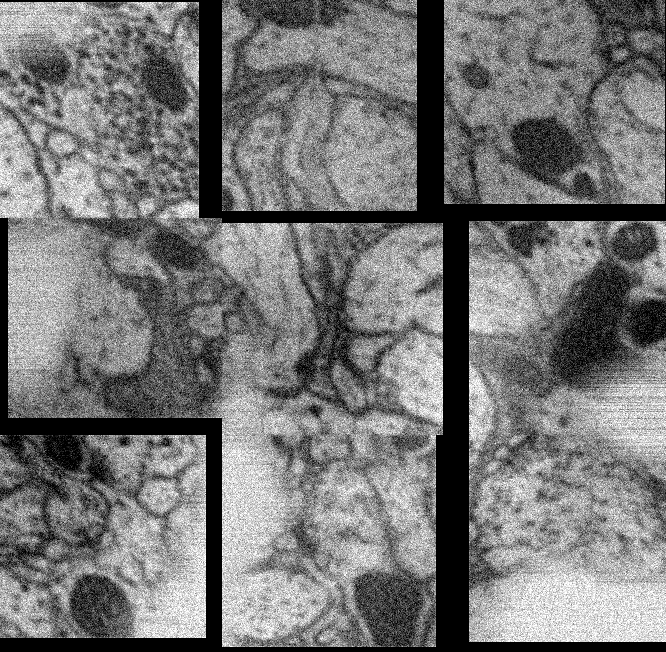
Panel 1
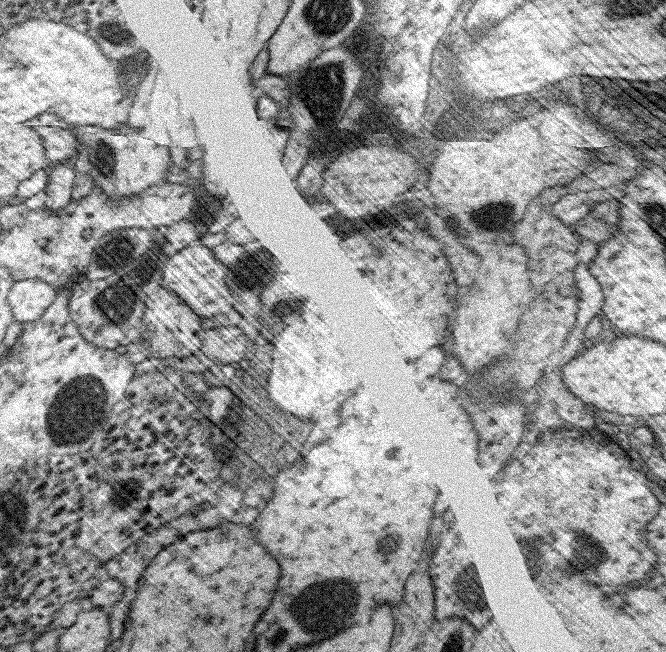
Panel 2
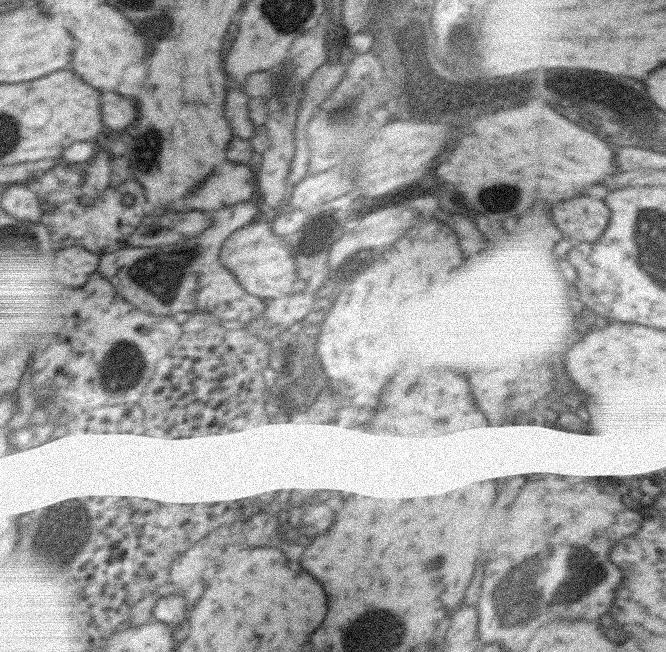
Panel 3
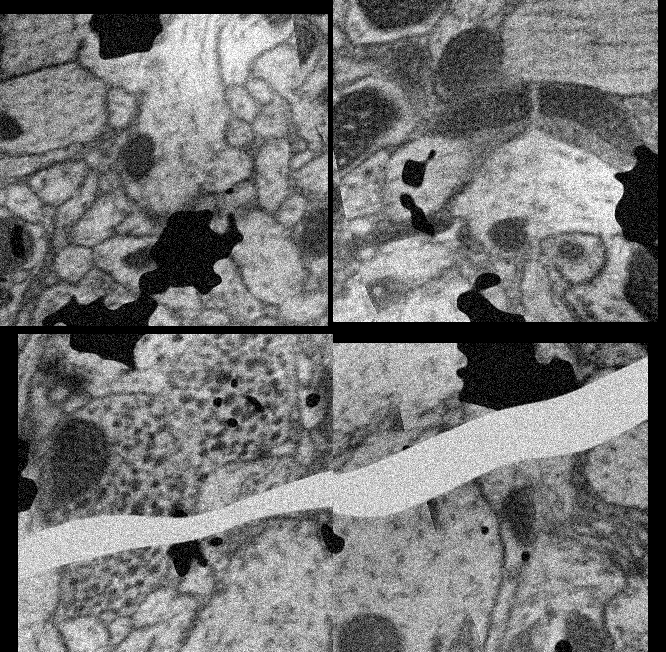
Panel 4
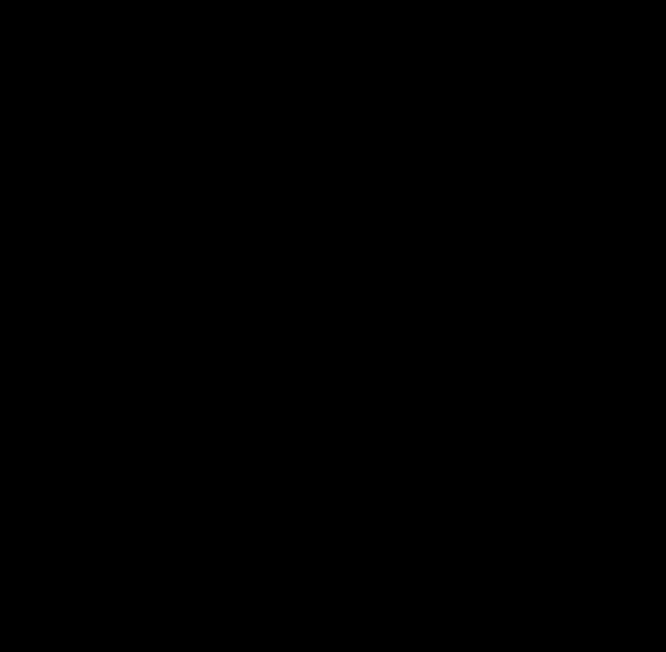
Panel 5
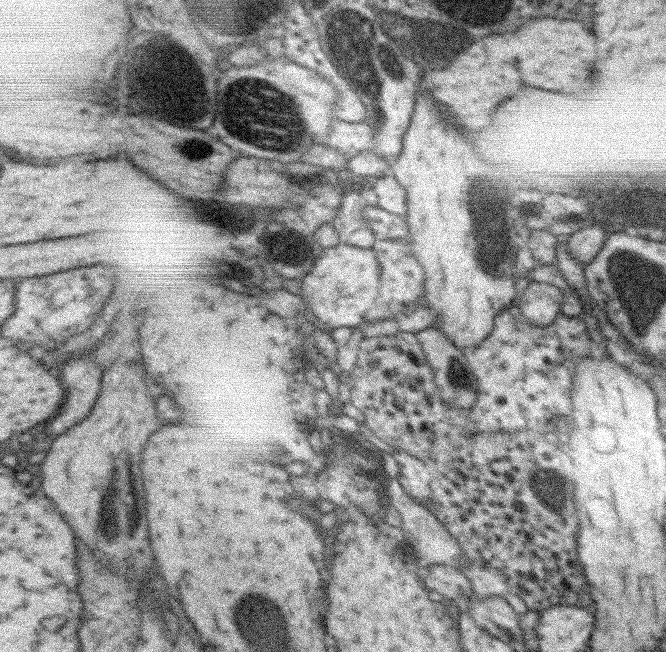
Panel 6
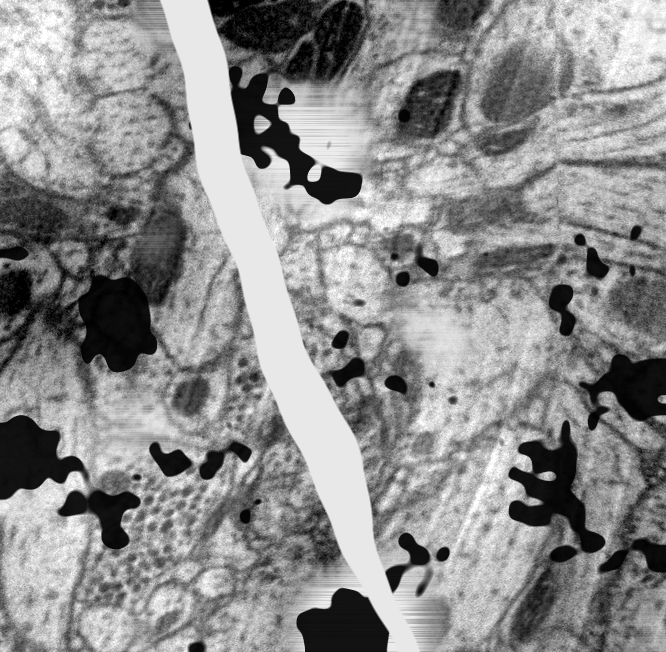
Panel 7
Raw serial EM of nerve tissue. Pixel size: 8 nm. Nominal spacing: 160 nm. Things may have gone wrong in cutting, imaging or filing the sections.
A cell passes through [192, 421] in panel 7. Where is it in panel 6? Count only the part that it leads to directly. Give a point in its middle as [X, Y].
[459, 387]

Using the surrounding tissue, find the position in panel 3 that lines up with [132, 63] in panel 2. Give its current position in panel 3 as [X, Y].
[132, 25]

